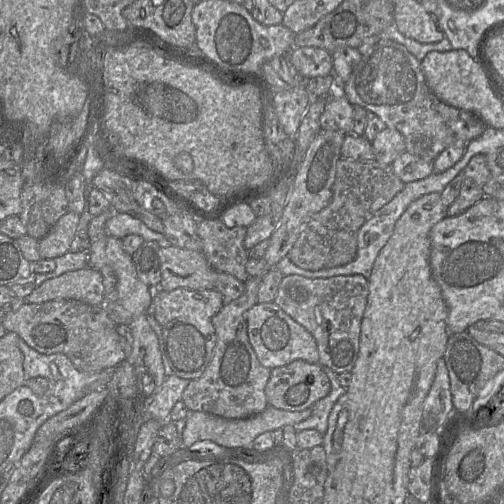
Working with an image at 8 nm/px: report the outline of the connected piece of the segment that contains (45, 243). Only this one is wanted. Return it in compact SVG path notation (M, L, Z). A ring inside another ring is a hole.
M68 211L38 241L38 251L43 260L55 259L69 252L71 241L77 233L80 215Z

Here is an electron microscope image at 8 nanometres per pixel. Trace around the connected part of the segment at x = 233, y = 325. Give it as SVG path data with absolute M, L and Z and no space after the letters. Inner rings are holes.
M250 277L245 282L244 293L230 303L225 303L212 318L216 344L204 373L198 379L191 380L183 392L182 400L188 410L203 411L226 419L246 419L269 406L265 387L271 369L259 362L248 338L246 321L246 312L258 303L258 288L262 277Z

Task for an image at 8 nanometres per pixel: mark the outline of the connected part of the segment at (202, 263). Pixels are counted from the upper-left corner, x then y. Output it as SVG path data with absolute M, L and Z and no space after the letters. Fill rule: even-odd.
M164 246L159 250L159 262L161 269L159 288L164 291L177 288L215 289L218 272L209 265L202 252Z

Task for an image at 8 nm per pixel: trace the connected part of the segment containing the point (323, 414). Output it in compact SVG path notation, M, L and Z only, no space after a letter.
M327 366L321 367L330 379L331 390L327 396L320 399L310 407L312 408L313 412L309 418L294 425L297 432L306 429L315 429L324 435L328 428L328 417L333 406L346 392L347 388L344 388L340 384L338 374Z

